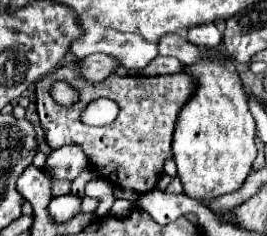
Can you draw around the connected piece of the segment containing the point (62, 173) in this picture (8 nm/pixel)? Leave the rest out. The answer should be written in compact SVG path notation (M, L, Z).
M77 144L61 146L53 150L47 158L47 168L45 174L51 178L65 178L65 180L75 180L83 168L89 166L89 160L85 158L85 152Z

